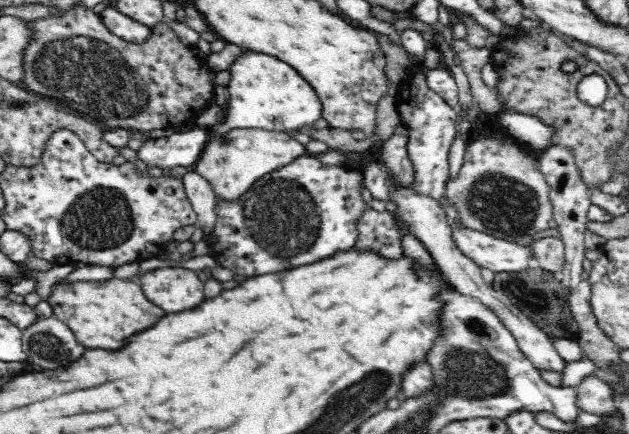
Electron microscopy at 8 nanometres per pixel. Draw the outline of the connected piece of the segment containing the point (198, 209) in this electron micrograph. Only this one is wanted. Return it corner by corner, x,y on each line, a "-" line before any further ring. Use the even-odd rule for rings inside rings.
189,169
182,177
184,190
190,204
196,213
196,225
203,229
204,233
210,232
215,225
216,193
213,191
209,180
203,179
197,172

